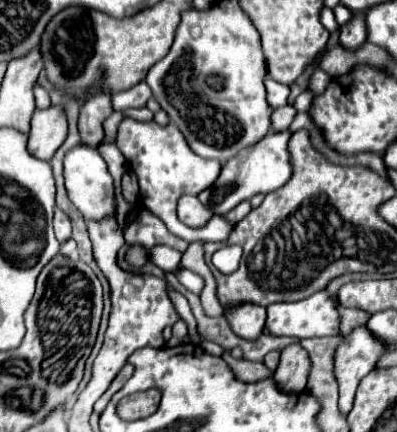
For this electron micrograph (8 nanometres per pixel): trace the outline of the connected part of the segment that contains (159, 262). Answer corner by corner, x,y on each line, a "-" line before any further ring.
164,245
155,246
149,255
150,259
166,273
173,272
182,258
182,253

